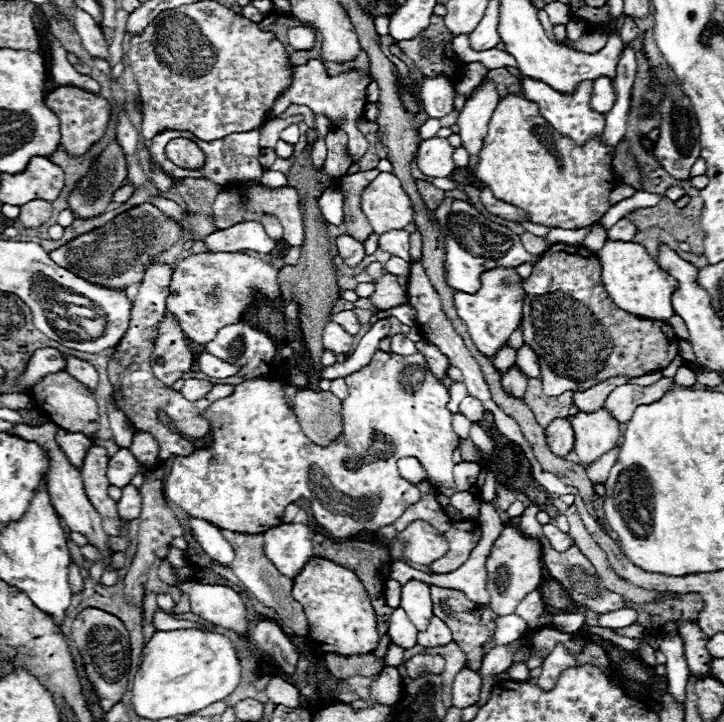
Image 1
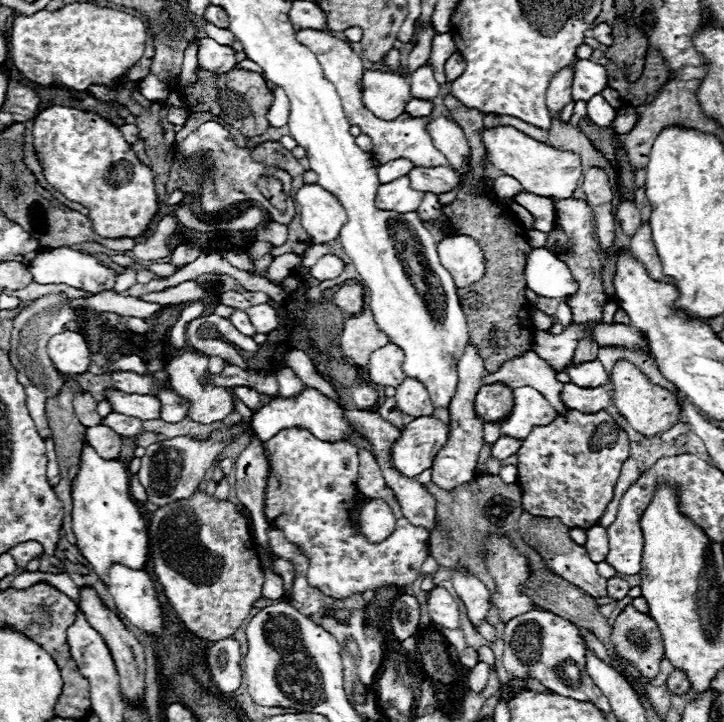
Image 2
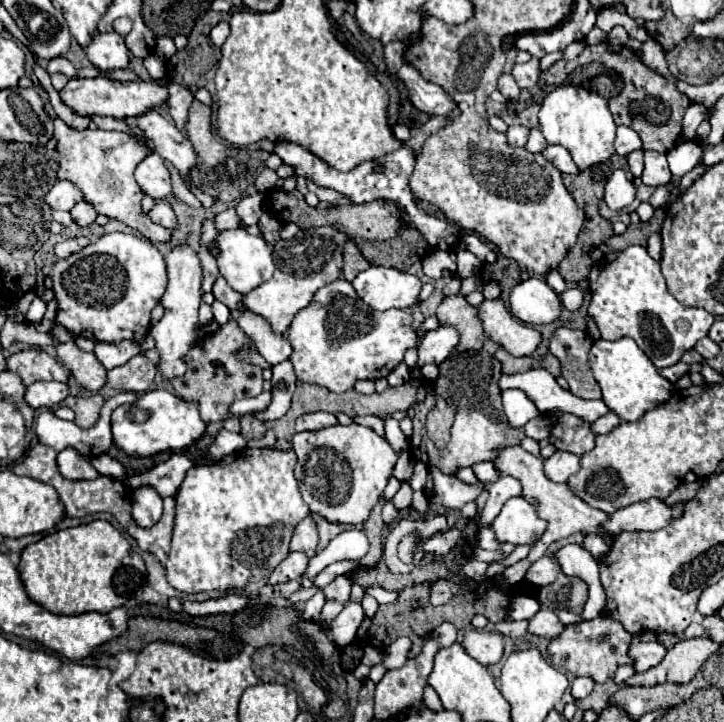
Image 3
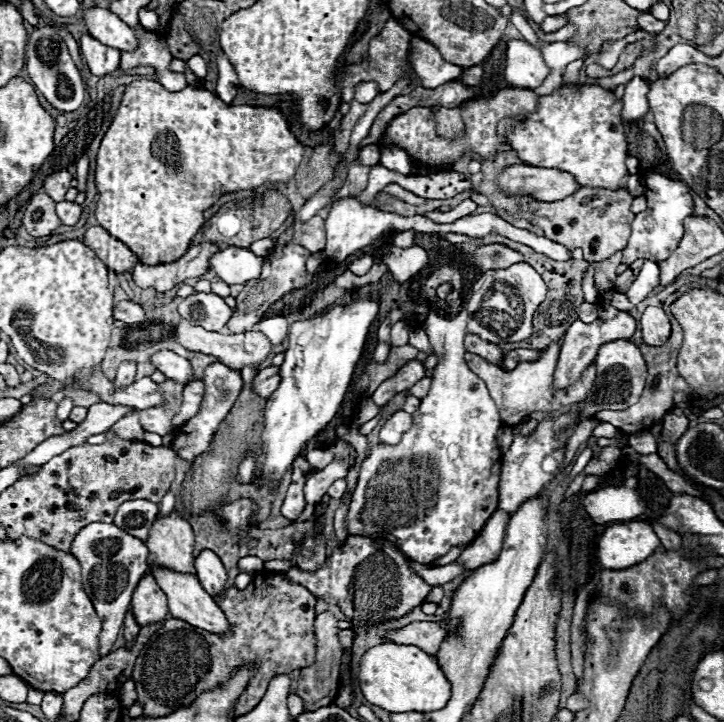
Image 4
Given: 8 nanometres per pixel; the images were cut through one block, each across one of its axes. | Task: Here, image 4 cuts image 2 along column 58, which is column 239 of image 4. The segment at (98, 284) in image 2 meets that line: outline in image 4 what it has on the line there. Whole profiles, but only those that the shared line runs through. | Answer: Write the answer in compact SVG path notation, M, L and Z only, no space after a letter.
M226 246L210 256L210 270L214 270L216 276L228 286L246 284L248 280L258 278L262 270L262 258L246 248Z

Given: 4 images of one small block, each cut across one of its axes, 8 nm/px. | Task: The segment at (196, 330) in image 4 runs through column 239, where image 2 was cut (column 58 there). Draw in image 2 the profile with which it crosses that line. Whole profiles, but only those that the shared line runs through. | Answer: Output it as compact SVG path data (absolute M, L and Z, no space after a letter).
M66 330L66 332L60 332L60 334L52 336L48 340L46 352L48 352L52 364L62 374L68 374L68 376L86 372L88 366L90 366L92 354L88 350L88 344L86 344L84 336L78 334L78 332Z

